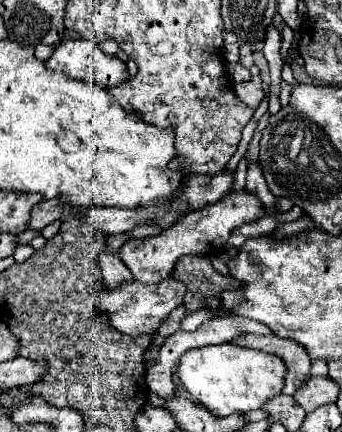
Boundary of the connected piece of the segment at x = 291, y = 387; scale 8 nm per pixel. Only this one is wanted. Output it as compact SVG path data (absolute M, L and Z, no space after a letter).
M243 335L231 343L237 347L259 349L259 351L273 353L273 355L281 357L283 363L287 365L285 385L283 385L285 395L293 395L305 383L305 379L309 375L311 359L303 351L303 347L295 341L287 341L287 339L281 339L277 335Z

